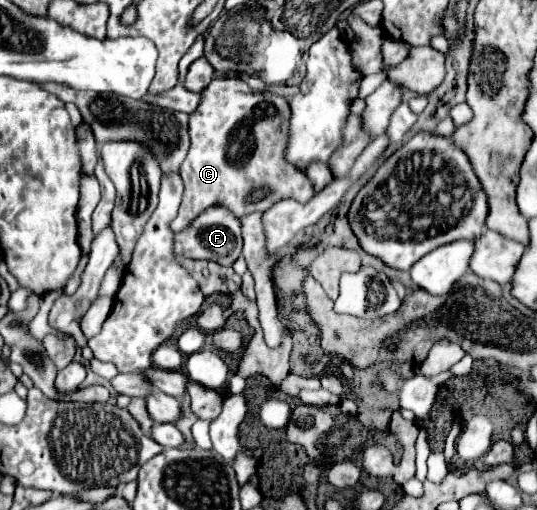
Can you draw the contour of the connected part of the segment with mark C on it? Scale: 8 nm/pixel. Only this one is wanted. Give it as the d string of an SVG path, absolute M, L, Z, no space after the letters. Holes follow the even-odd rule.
M215 75L215 77L213 77L213 81L211 81L211 83L209 83L209 85L207 85L207 87L205 87L205 89L203 89L203 99L201 99L201 103L199 103L199 107L197 107L197 109L195 109L195 113L191 113L191 117L189 117L189 135L191 135L191 149L189 149L189 153L187 153L187 159L185 159L185 163L183 163L183 165L181 165L181 179L183 179L183 183L185 183L185 193L183 193L183 203L181 203L181 207L179 207L179 215L177 215L177 217L175 217L175 221L173 221L173 223L171 223L171 229L173 229L173 231L175 231L175 233L179 233L179 231L183 231L183 229L187 229L187 225L191 225L191 219L195 219L195 217L199 217L199 215L201 215L201 213L203 213L203 209L207 209L207 207L213 207L213 205L223 205L223 207L227 207L227 209L229 209L229 211L231 211L231 213L233 213L233 215L235 215L235 217L239 217L239 219L241 219L241 217L243 217L243 215L249 215L249 213L255 213L255 211L261 211L261 213L263 213L263 211L267 211L267 207L273 207L273 205L275 205L275 203L279 203L279 199L295 199L295 201L299 201L299 203L307 203L307 201L309 201L309 199L311 199L311 195L313 195L313 187L311 187L311 181L309 181L309 179L307 179L307 177L305 177L305 175L303 175L303 173L299 173L299 171L297 171L297 169L295 169L295 167L293 167L293 165L291 165L291 163L287 163L287 159L285 159L285 151L287 151L287 139L289 139L289 117L291 117L291 109L289 109L289 103L287 103L287 99L283 99L283 97L277 97L277 95L273 95L273 93L265 93L265 91L251 91L251 89L249 89L249 85L247 85L247 83L243 83L243 81L241 81L241 79L235 79L235 77L221 77L221 75ZM251 193L255 193L255 195L257 195L257 197L265 197L265 195L267 195L267 197L265 197L265 199L259 199L259 201L257 201L257 197L253 197L253 201L249 201L249 195L251 195Z

